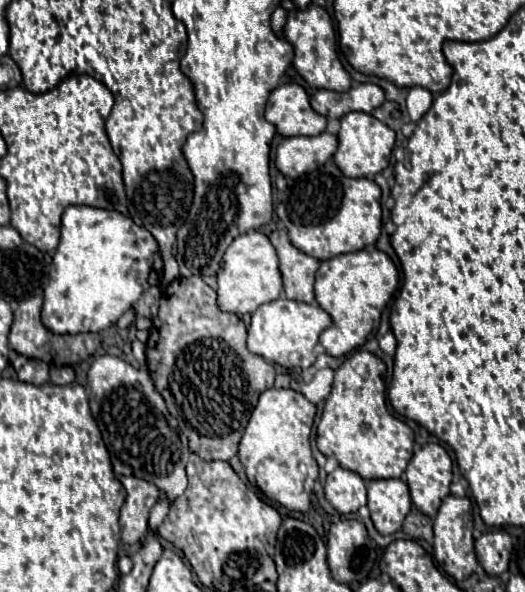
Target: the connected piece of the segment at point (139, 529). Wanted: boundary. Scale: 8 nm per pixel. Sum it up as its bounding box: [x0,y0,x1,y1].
[119,476,161,544]

